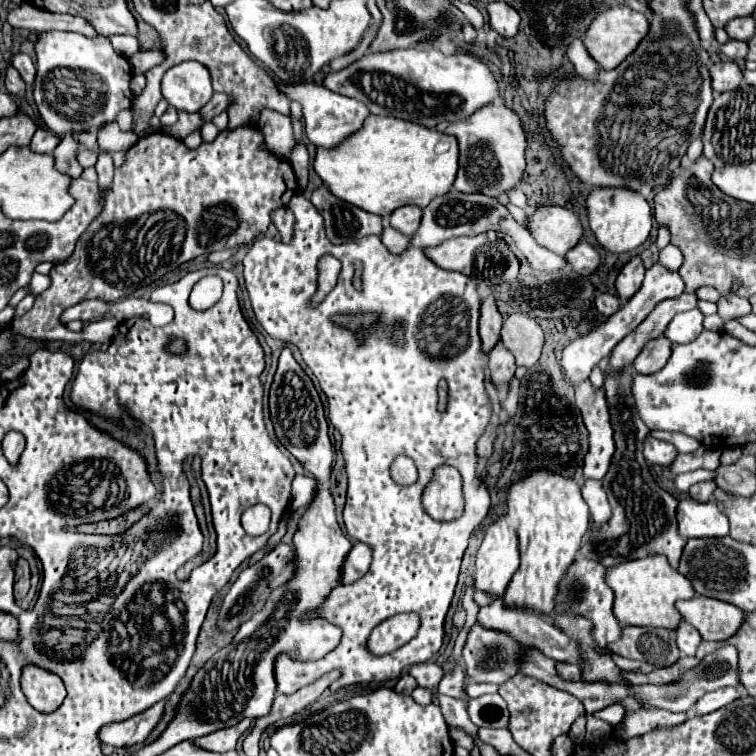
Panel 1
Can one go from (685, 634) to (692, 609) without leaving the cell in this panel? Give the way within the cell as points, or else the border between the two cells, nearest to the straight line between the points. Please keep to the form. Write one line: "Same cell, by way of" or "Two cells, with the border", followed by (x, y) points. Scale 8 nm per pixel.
Two cells, with the border (683, 620), (686, 621), (686, 623), (692, 625), (692, 627), (695, 627), (696, 631), (700, 632), (700, 637), (703, 640)

